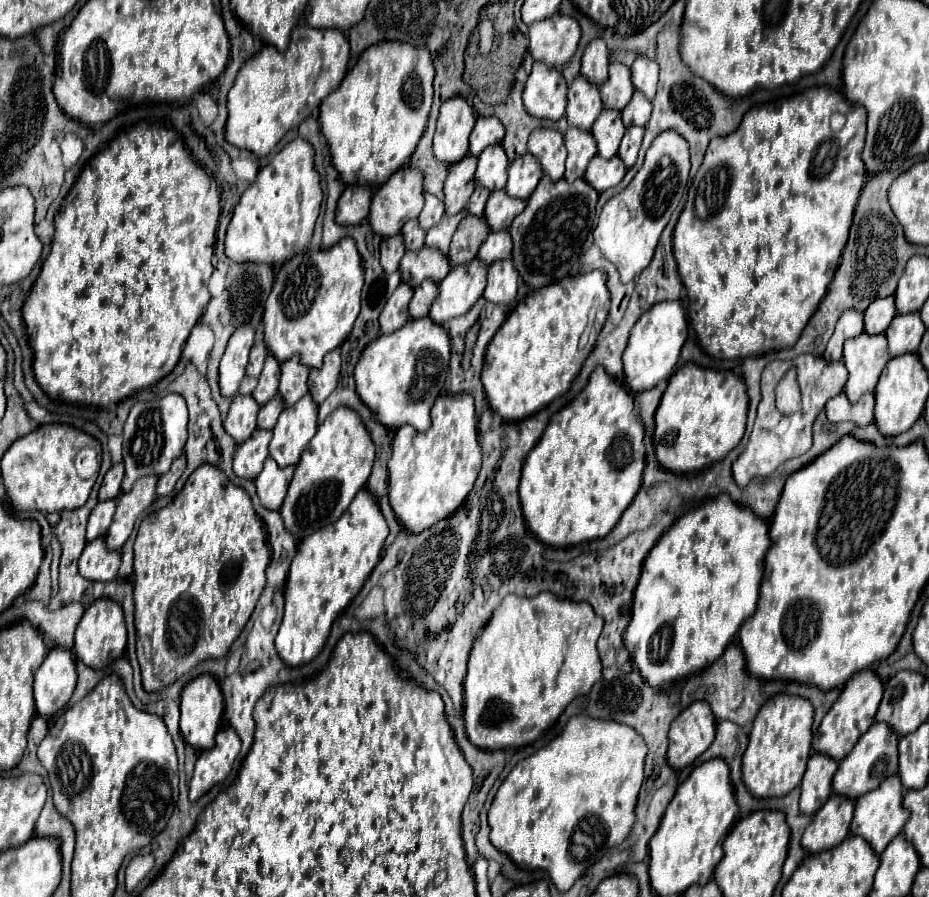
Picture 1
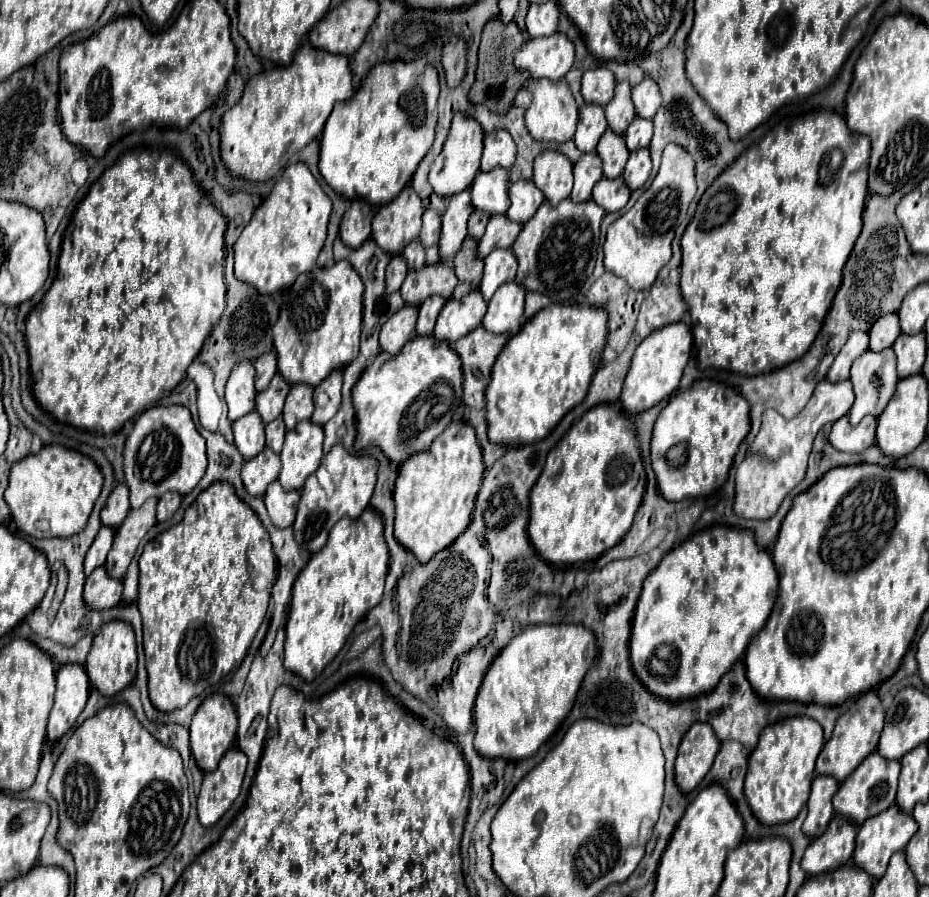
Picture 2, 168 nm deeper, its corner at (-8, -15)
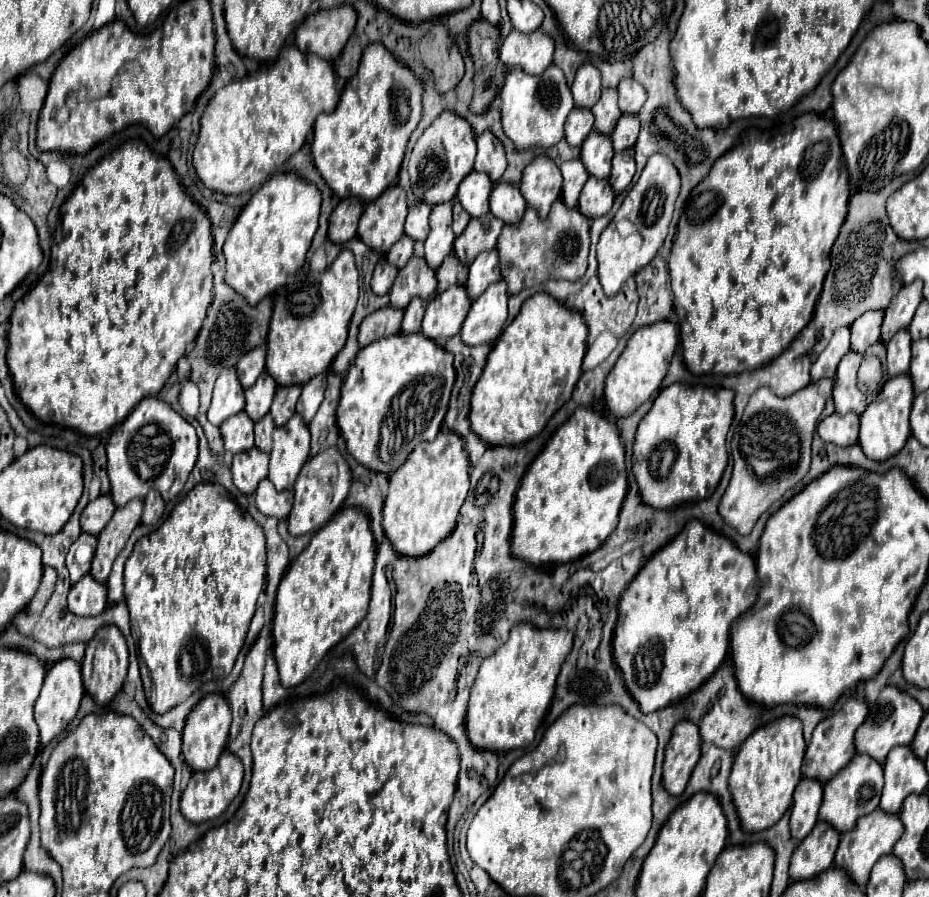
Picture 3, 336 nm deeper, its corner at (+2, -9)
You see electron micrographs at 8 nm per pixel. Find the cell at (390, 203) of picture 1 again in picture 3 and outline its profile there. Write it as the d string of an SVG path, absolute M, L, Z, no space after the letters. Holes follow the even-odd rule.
M394 185L364 209L358 225L358 237L378 255L386 255L388 249L404 235L406 215L406 193L402 187Z

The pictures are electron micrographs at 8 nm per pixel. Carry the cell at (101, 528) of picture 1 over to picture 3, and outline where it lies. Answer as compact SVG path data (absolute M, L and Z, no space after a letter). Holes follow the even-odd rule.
M82 533L70 547L66 555L66 567L70 571L72 583L76 583L82 575L90 573L90 561L94 557L96 549L96 537L90 533Z

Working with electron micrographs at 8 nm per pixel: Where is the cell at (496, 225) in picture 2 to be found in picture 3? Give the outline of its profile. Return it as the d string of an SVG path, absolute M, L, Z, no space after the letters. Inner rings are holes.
M486 213L484 217L472 219L464 233L454 241L454 255L464 263L470 265L474 257L482 251L492 251L496 247L496 239L504 227L504 221Z

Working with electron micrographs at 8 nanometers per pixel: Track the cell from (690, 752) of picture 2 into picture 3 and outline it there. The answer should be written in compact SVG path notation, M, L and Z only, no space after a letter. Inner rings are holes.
M684 719L674 727L672 739L666 745L662 773L662 783L670 795L678 797L686 789L690 773L700 759L700 745L700 731L692 721Z

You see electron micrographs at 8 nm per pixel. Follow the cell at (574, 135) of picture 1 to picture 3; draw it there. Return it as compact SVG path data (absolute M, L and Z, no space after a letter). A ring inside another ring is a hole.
M580 159L564 161L560 165L560 171L562 171L562 179L564 179L564 183L562 183L562 201L568 207L576 207L582 185L588 181L588 173L586 173Z

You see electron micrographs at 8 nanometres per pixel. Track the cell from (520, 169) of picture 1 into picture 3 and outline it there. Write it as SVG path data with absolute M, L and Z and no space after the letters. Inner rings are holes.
M496 183L490 193L490 211L506 225L518 225L526 211L526 199L522 197L518 185Z

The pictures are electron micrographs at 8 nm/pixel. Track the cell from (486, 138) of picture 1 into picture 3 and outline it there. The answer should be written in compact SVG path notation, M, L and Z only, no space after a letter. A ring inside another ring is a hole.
M484 131L482 135L478 135L476 143L478 143L478 155L476 155L474 169L480 173L486 173L490 177L490 181L496 183L502 177L502 173L506 171L504 145L490 131Z

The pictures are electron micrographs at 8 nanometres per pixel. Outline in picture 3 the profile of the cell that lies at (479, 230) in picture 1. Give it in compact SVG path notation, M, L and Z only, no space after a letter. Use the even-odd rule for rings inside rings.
M452 253L444 259L444 263L436 269L438 279L438 293L448 289L450 285L466 285L468 279L468 267L462 265Z

